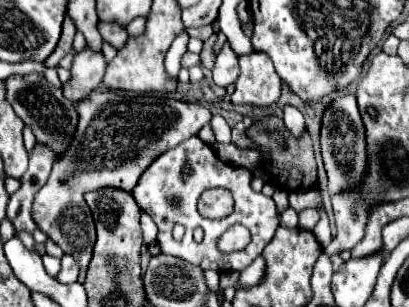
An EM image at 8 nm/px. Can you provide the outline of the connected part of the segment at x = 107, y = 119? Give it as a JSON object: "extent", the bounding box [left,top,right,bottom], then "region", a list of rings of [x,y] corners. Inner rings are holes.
{"extent":[32,91,212,281],"region":[[[94,91],[76,103],[76,109],[80,115],[76,137],[64,153],[64,159],[56,159],[46,185],[36,193],[32,215],[38,229],[60,245],[64,253],[76,259],[80,279],[84,281],[96,241],[94,219],[84,201],[84,193],[104,185],[132,191],[140,175],[158,155],[196,135],[206,123],[210,123],[212,113],[200,103],[162,97],[122,97],[112,91]]]}

